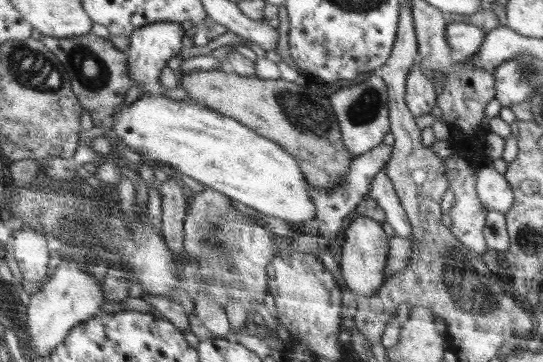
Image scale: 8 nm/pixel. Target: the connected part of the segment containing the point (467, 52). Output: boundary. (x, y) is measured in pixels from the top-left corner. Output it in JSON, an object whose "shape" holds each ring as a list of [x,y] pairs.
{"shape":[[[463,19],[448,21],[448,28],[445,30],[445,37],[449,47],[452,48],[453,59],[460,61],[473,58],[479,52],[485,36],[487,32],[483,28],[474,26],[473,23],[465,23]]]}

